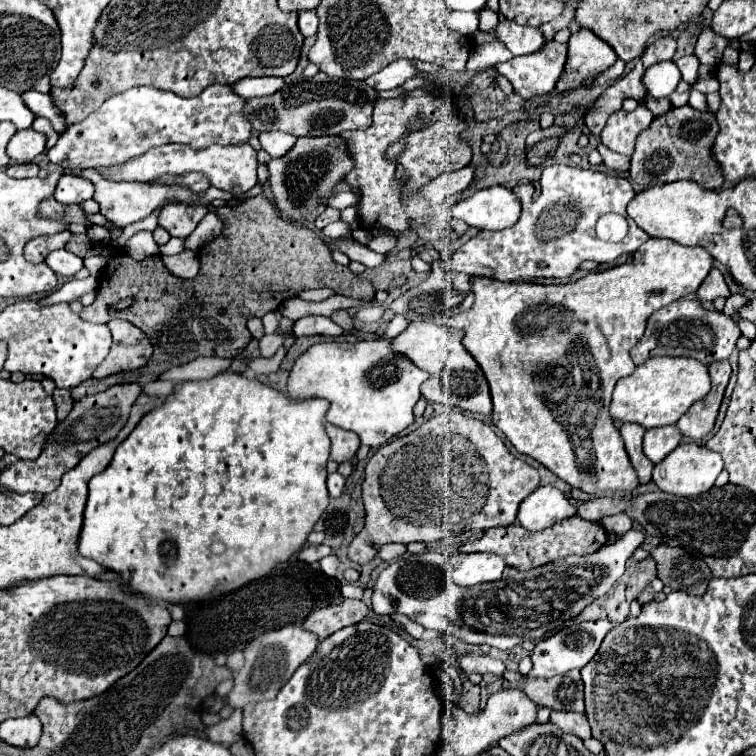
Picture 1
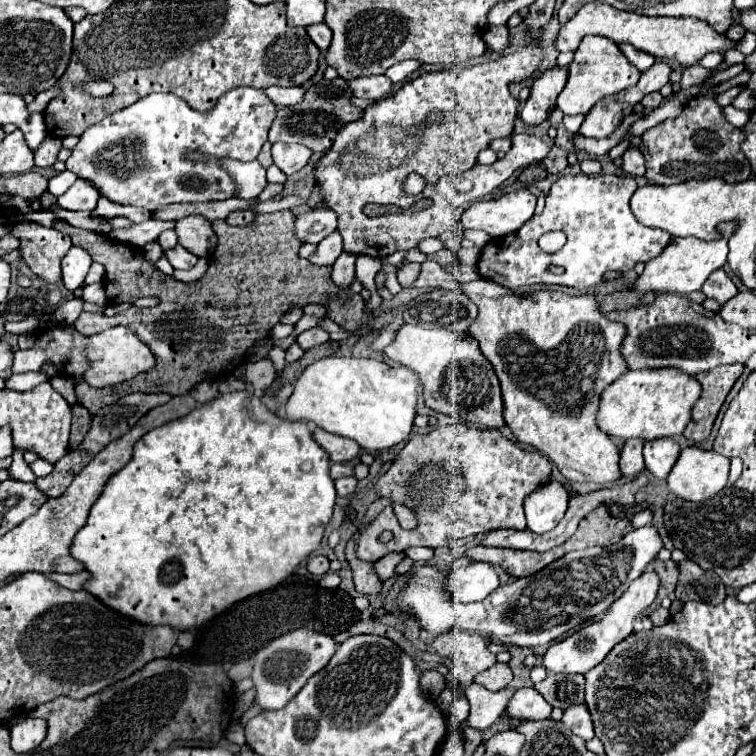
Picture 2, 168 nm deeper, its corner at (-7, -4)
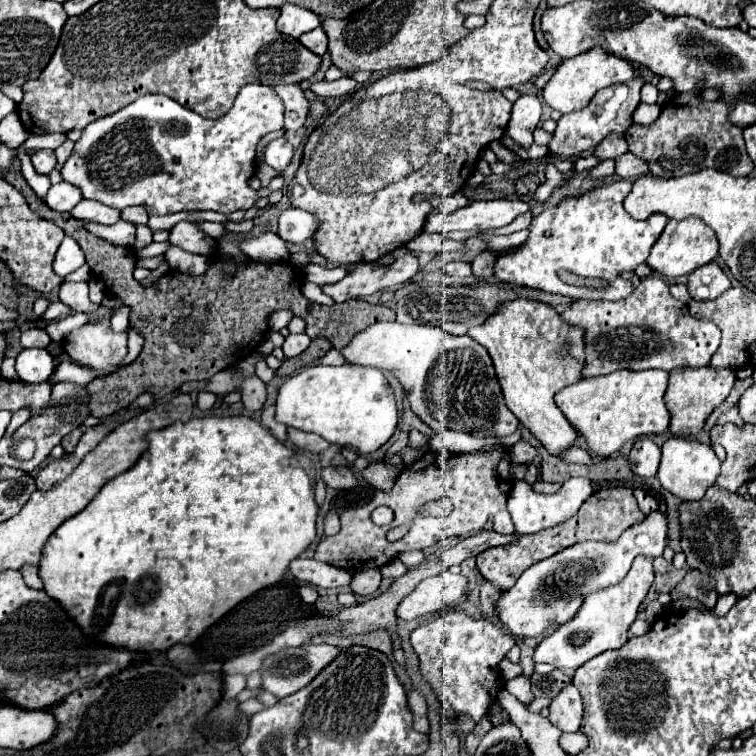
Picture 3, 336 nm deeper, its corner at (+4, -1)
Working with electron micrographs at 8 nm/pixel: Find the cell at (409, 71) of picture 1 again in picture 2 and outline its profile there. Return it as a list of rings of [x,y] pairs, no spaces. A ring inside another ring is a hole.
[[[375,75],[375,77],[363,77],[363,79],[347,81],[347,87],[351,89],[353,97],[377,101],[377,99],[383,99],[391,93],[393,83],[385,75]]]

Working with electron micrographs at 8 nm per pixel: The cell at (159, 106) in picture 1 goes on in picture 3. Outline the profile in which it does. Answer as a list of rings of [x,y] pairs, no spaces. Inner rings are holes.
[[[248,84],[248,86],[242,86],[232,108],[228,110],[228,114],[216,118],[216,120],[206,120],[202,116],[198,116],[196,112],[180,106],[176,100],[164,96],[164,94],[144,94],[140,96],[138,100],[134,100],[132,104],[124,106],[122,110],[110,114],[110,116],[104,116],[100,120],[94,120],[90,122],[84,130],[82,130],[82,136],[76,140],[74,144],[74,150],[70,154],[70,158],[64,162],[62,166],[62,178],[74,186],[78,186],[82,190],[82,196],[84,198],[90,198],[90,200],[98,200],[106,206],[112,206],[112,208],[128,208],[128,206],[144,206],[148,210],[148,214],[172,214],[172,212],[182,212],[182,210],[214,210],[214,212],[234,212],[234,210],[248,210],[250,206],[254,206],[256,202],[256,192],[250,188],[250,178],[254,176],[254,152],[256,152],[256,144],[258,140],[272,132],[272,130],[282,130],[284,128],[284,106],[280,102],[280,98],[274,94],[274,90],[270,86],[264,86],[264,84]]]

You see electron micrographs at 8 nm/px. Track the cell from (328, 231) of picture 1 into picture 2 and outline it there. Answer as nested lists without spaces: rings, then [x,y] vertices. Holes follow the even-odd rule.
[[[333,231],[331,235],[327,235],[315,249],[315,253],[309,257],[311,263],[323,267],[323,265],[333,265],[337,261],[337,257],[343,251],[343,239],[337,231]]]

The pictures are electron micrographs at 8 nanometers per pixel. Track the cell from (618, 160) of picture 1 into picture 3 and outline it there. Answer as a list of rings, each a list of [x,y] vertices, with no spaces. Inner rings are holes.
[[[626,152],[616,158],[616,174],[620,178],[634,180],[634,178],[648,174],[648,164],[644,160],[640,160],[638,156],[634,156],[632,152]]]

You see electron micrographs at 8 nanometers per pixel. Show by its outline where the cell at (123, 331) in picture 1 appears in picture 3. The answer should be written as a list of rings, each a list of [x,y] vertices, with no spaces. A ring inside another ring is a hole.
[[[102,320],[72,330],[64,340],[64,350],[72,362],[92,370],[120,368],[128,354],[128,334],[112,332],[108,326],[110,322]]]

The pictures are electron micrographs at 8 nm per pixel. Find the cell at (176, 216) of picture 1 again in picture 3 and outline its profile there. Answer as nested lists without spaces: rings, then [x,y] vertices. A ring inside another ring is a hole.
[[[178,222],[170,230],[170,242],[192,254],[210,256],[216,252],[216,242],[204,242],[204,232],[200,232],[194,222]]]

